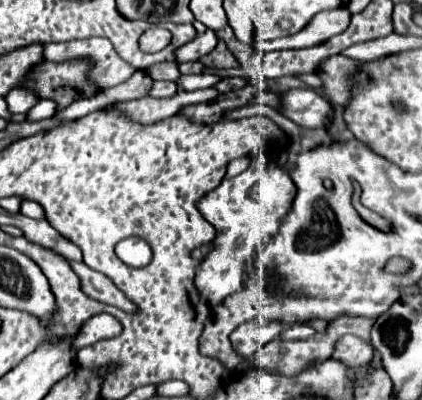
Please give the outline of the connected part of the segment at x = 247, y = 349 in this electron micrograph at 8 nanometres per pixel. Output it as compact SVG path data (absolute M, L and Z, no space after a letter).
M251 319L251 321L239 325L239 329L235 329L229 338L233 343L233 349L243 359L251 359L259 347L263 347L265 343L279 337L281 331L283 331L283 325L277 321Z

